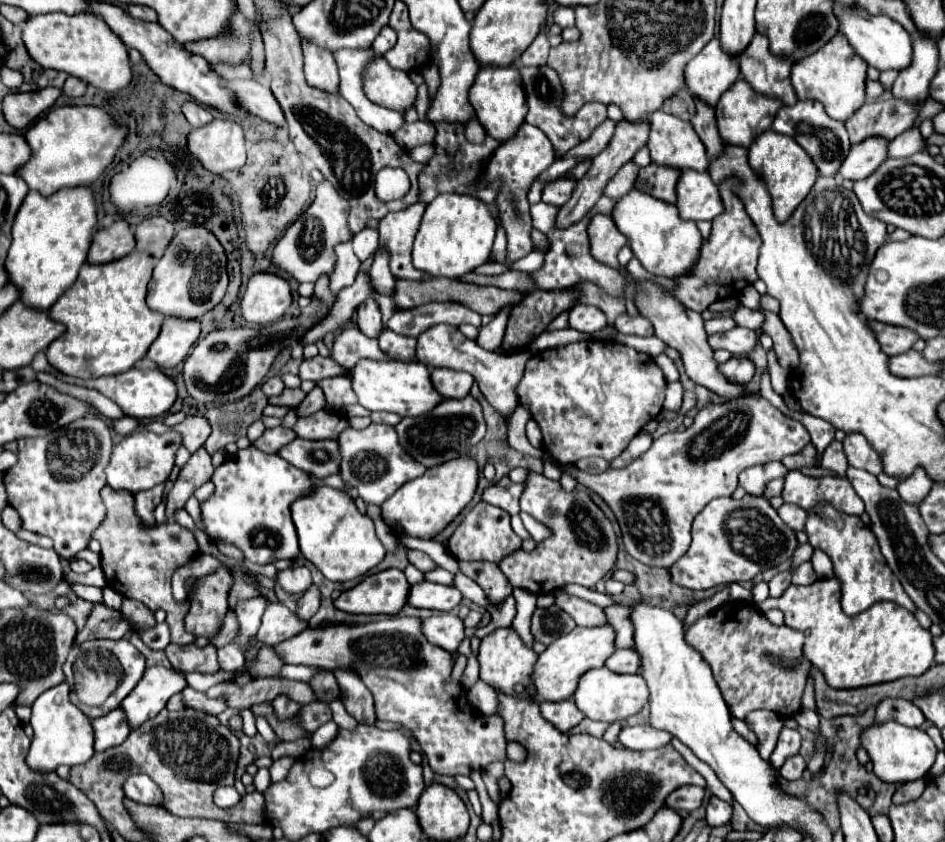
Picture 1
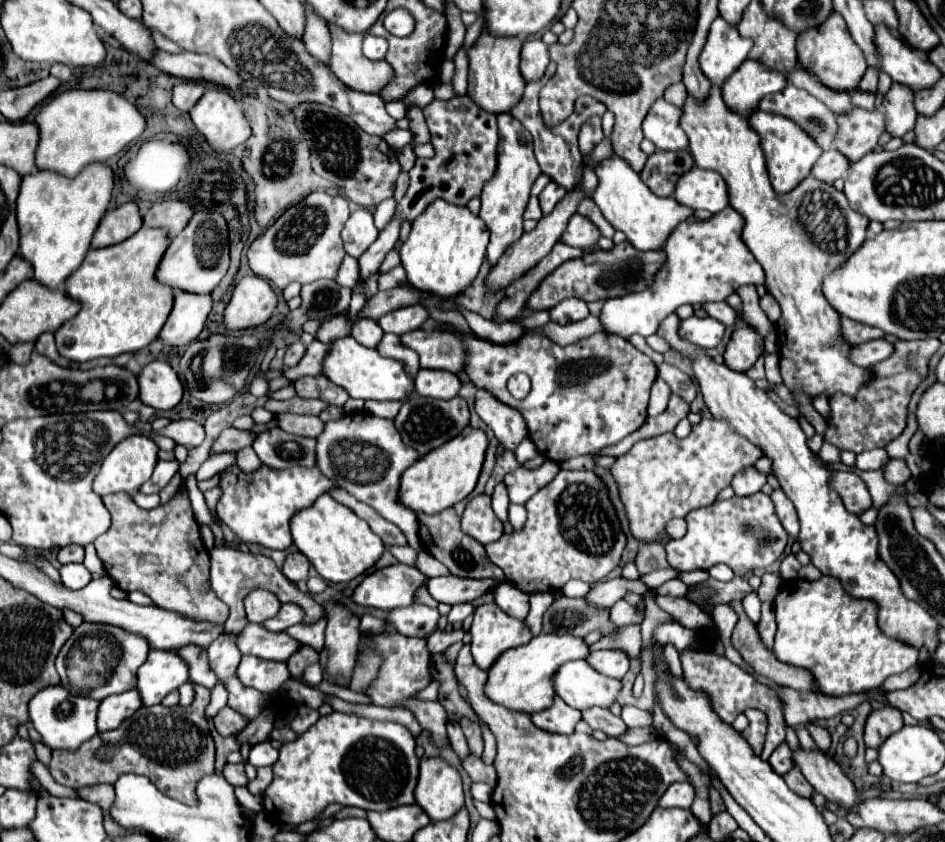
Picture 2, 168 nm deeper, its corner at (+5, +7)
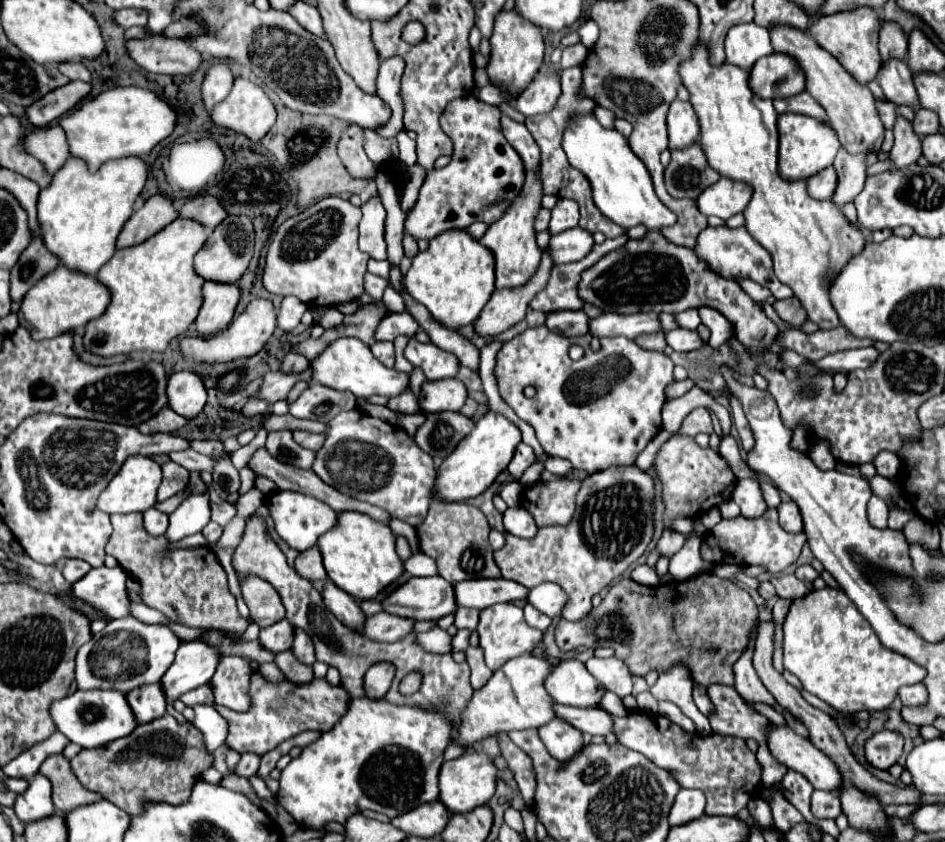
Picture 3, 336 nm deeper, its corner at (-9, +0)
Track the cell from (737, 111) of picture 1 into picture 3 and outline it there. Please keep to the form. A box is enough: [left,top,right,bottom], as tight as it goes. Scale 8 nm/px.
[749,52,805,98]

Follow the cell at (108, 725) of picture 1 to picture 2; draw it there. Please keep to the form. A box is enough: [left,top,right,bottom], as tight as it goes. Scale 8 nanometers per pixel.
[97,689,141,733]

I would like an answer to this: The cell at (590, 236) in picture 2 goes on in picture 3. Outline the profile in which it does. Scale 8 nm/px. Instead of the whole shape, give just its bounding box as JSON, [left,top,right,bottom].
[545,228,593,264]

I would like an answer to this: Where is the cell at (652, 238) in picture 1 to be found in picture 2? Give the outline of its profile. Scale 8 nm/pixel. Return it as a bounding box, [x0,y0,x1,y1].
[593,155,691,251]

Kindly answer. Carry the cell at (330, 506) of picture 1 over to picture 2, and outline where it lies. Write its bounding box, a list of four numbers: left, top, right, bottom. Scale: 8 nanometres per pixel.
[291,493,385,583]

